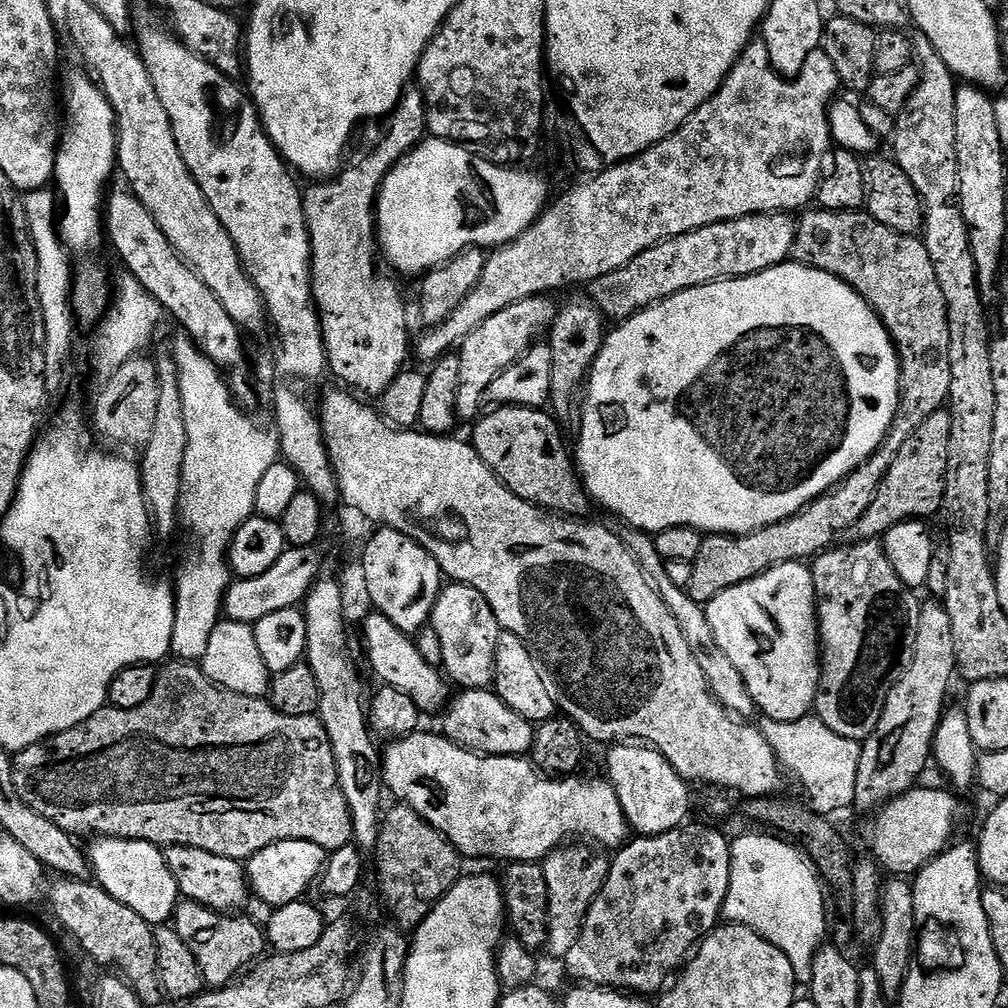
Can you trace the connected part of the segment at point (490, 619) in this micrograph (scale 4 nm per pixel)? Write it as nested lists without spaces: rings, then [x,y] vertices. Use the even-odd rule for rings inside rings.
[[[455,582],[441,587],[430,627],[438,630],[438,638],[442,638],[442,668],[453,685],[461,684],[459,687],[464,690],[484,690],[493,683],[496,643],[502,629],[494,618],[494,610],[490,610],[490,602],[478,590]]]

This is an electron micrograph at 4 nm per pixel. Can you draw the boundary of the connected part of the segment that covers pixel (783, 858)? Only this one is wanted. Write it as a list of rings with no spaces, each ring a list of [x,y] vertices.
[[[776,834],[764,835],[768,836],[740,836],[731,841],[730,886],[722,916],[725,921],[753,928],[778,946],[790,958],[790,966],[794,966],[797,985],[808,986],[814,974],[816,952],[826,940],[825,889],[812,861],[795,843]]]

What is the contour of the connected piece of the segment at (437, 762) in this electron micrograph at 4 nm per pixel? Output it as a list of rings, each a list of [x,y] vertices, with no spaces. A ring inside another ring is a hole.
[[[417,730],[411,732],[408,736],[402,736],[391,741],[392,744],[382,752],[382,767],[384,770],[384,783],[387,791],[392,792],[397,797],[397,801],[409,804],[424,820],[430,822],[436,830],[445,836],[452,843],[461,857],[468,856],[493,856],[496,860],[504,860],[503,862],[515,862],[517,860],[531,860],[533,862],[543,861],[545,856],[549,856],[555,848],[561,847],[565,843],[564,836],[580,836],[576,838],[588,838],[584,836],[593,836],[600,845],[605,849],[612,848],[616,850],[621,847],[629,839],[630,829],[628,827],[628,819],[624,816],[622,806],[618,802],[618,794],[612,789],[611,783],[607,779],[601,780],[579,780],[580,776],[573,774],[567,778],[553,778],[546,776],[537,771],[531,759],[524,756],[485,756],[478,752],[471,752],[465,748],[460,748],[453,741],[449,740],[443,734],[435,736],[432,732],[424,732],[425,730]]]

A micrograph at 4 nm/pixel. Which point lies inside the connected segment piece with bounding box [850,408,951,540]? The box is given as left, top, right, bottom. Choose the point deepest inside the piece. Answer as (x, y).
(913, 488)

